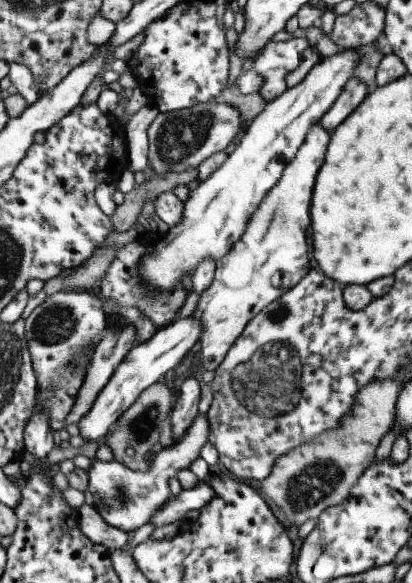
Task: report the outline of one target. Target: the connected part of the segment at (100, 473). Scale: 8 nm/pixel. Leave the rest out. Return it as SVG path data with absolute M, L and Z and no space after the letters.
M198 412L193 418L191 426L187 428L187 434L175 444L155 452L153 463L149 470L142 468L132 470L117 461L101 461L92 458L91 466L88 468L88 485L85 491L85 502L99 512L103 519L123 531L136 531L138 527L143 527L151 521L153 513L159 511L167 501L171 500L171 489L169 479L176 477L183 468L188 468L192 461L199 456L201 447L205 445L211 433L209 418L207 414Z

